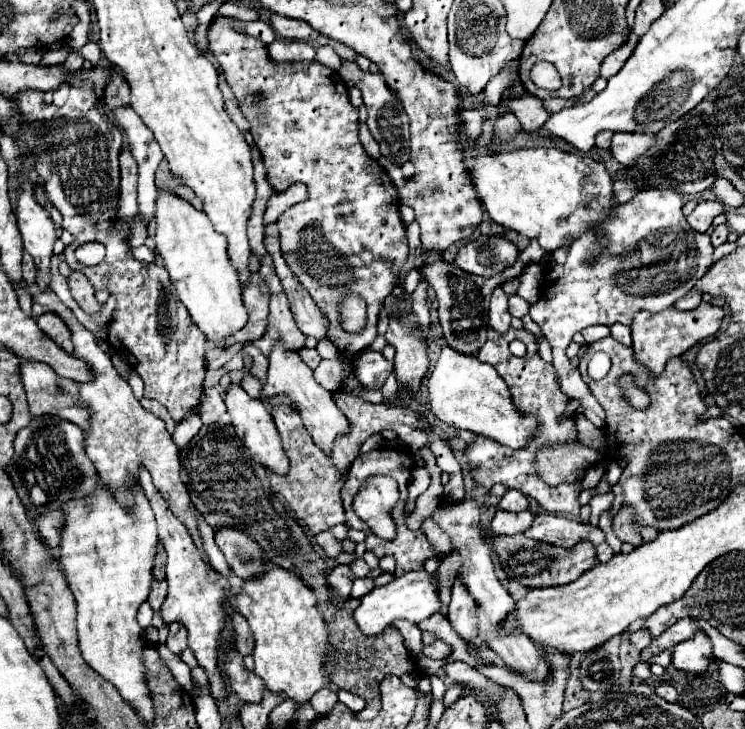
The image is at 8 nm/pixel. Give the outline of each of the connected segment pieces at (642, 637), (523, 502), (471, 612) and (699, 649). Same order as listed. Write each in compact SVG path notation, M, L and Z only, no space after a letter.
M630 631L630 633L626 633L626 635L628 635L630 645L636 647L638 651L642 651L642 649L650 643L650 639L648 639L648 635L646 635L644 631Z
M506 491L504 497L500 499L500 509L504 511L526 511L528 509L528 497L524 497L520 491Z
M454 583L454 587L452 587L452 601L450 601L450 607L448 607L448 621L450 621L452 629L466 643L472 643L472 639L478 637L476 603L466 593L462 583Z
M698 631L692 639L682 641L674 647L672 667L684 673L700 673L708 667L710 657L712 657L712 643L706 633Z

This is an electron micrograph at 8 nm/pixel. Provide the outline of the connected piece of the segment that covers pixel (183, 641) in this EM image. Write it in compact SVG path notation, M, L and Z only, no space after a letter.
M178 621L170 623L170 627L168 627L166 647L168 647L172 653L176 653L176 655L180 655L180 653L188 647L188 633L186 633L184 625L180 625Z

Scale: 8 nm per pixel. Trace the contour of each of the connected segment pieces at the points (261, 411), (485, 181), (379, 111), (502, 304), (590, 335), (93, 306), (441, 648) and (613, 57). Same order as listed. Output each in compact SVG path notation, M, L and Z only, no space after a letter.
M232 383L226 389L222 399L226 403L226 409L228 409L230 417L232 417L232 425L236 427L238 437L242 437L242 441L248 447L248 451L252 453L254 461L260 463L262 467L268 467L268 469L280 473L280 475L286 473L288 471L288 457L284 455L284 449L282 449L282 443L280 443L280 435L276 433L276 425L274 425L274 419L272 419L268 407L260 399L250 397L242 389L242 385L236 385L236 383Z
M474 147L476 155L464 157L468 165L468 177L478 193L478 199L486 207L490 219L506 229L514 229L530 239L538 239L538 243L546 251L558 249L564 239L570 235L570 241L574 241L580 233L594 227L598 221L608 217L612 211L612 179L604 165L600 161L594 161L592 157L566 153L560 149L546 149L546 147L524 147L524 149L512 149L512 151L500 151L500 149L488 149L488 147Z
M342 59L342 65L338 69L338 75L344 79L344 83L348 87L356 87L362 93L364 105L368 109L368 129L374 135L374 139L380 143L380 153L384 157L388 157L394 163L404 163L408 161L408 153L410 153L410 133L408 133L408 115L404 113L402 101L398 99L398 95L386 85L384 75L382 73L370 73L370 71L362 71L358 67L356 61L346 61Z
M498 285L492 293L490 301L490 327L498 333L504 333L510 327L510 313L508 313L508 295L504 293L502 285Z
M586 327L586 329L582 331L582 335L584 335L586 343L596 343L596 341L608 337L608 335L610 335L610 329L608 329L608 327Z
M72 271L70 277L68 277L68 287L70 287L70 293L72 293L72 297L76 299L76 303L80 305L82 311L86 311L86 313L100 311L102 305L94 299L94 287L84 277L84 273Z
M434 641L430 645L422 645L422 653L430 659L444 659L446 653L452 653L452 647L446 645L444 641Z
M630 33L628 43L622 45L618 51L610 53L610 55L602 61L602 77L604 77L604 79L610 79L612 75L616 75L616 73L622 69L624 61L630 57L630 53L632 53L632 49L636 47L636 43L638 43L638 37L636 37L634 33Z

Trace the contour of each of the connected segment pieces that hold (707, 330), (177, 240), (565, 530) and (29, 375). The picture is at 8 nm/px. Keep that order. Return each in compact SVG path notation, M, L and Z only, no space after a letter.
M700 303L696 309L680 311L680 309L664 309L662 313L638 313L632 321L632 339L634 339L634 353L636 359L650 369L652 375L660 375L664 371L664 365L668 359L682 355L686 349L690 349L700 339L706 339L714 335L724 319L724 311L714 309L710 303Z
M168 189L158 191L154 221L156 249L178 299L186 305L200 331L212 339L216 347L224 347L224 339L242 329L248 321L248 313L240 295L240 281L236 277L236 269L232 269L232 263L228 261L226 237L214 231L204 211L194 209L188 201Z
M538 513L532 525L524 531L524 535L536 541L546 541L562 547L574 547L574 543L580 539L588 539L594 545L606 541L606 535L600 527L584 525L576 519L568 519L564 515L552 515L552 513Z
M20 359L20 377L22 377L22 385L26 391L28 407L30 407L32 415L56 415L60 419L76 423L82 429L88 429L88 411L76 405L78 389L74 385L74 381L58 377L54 373L54 369L46 363L28 361L28 359Z

